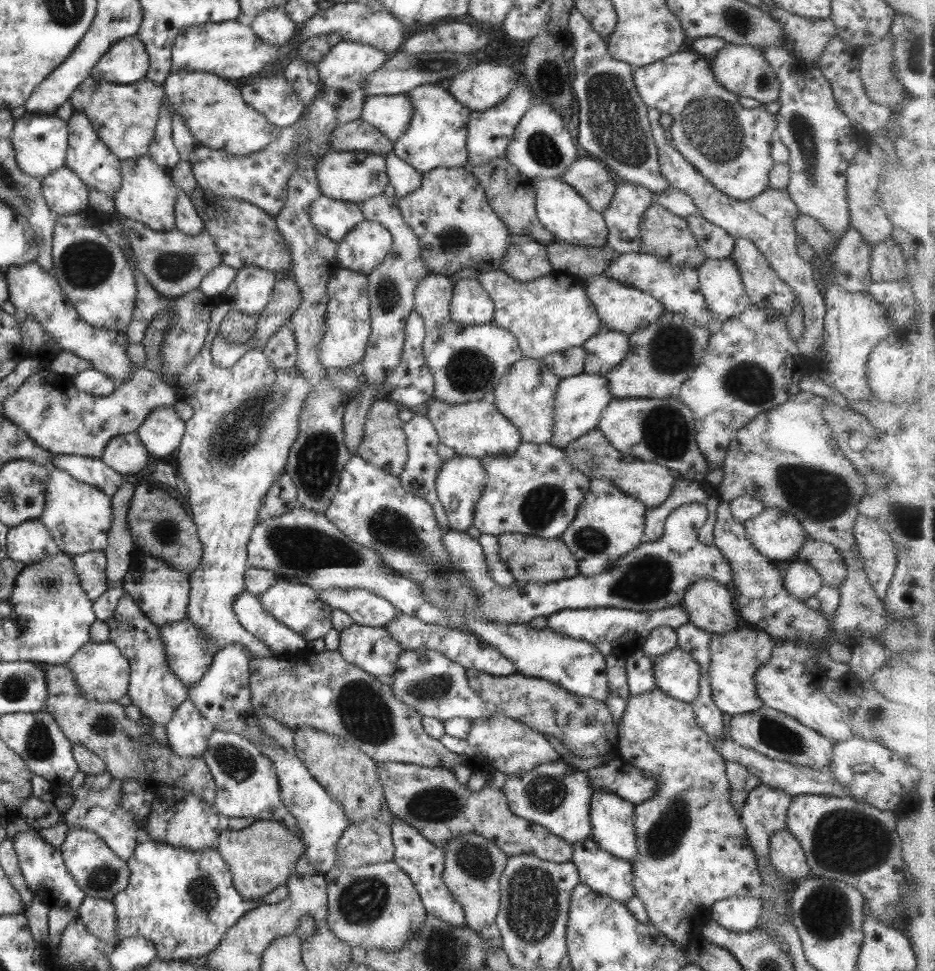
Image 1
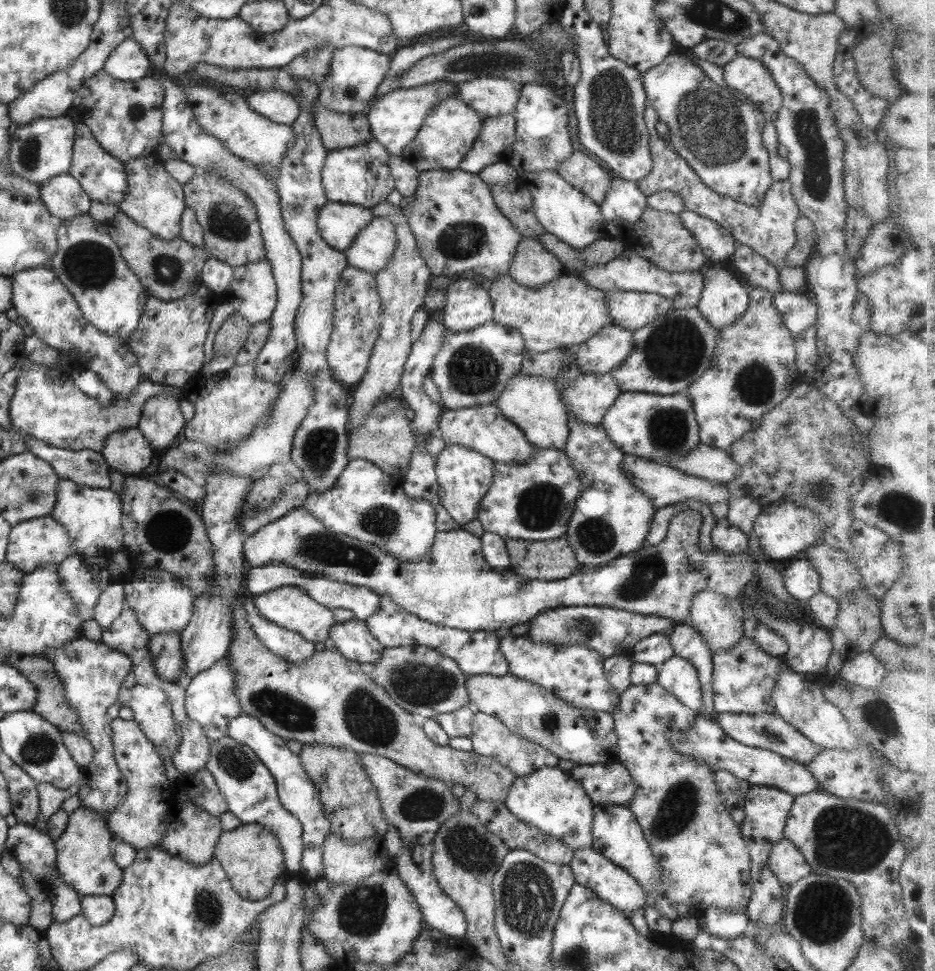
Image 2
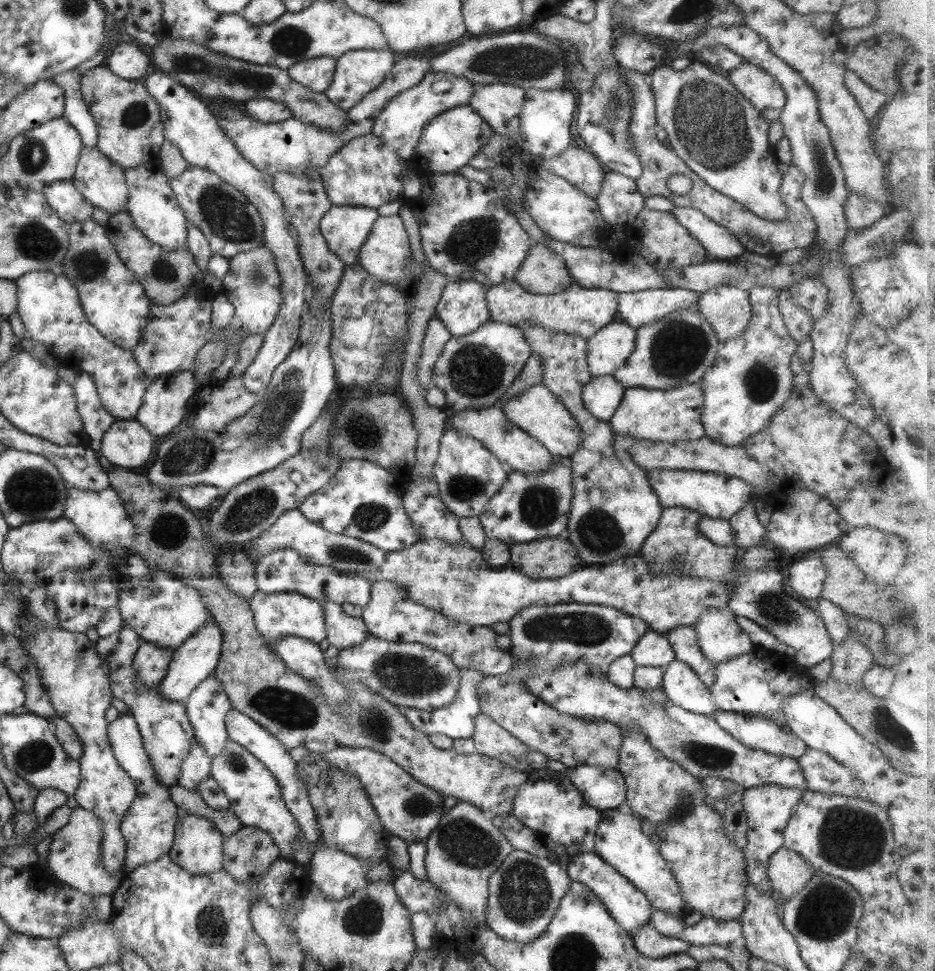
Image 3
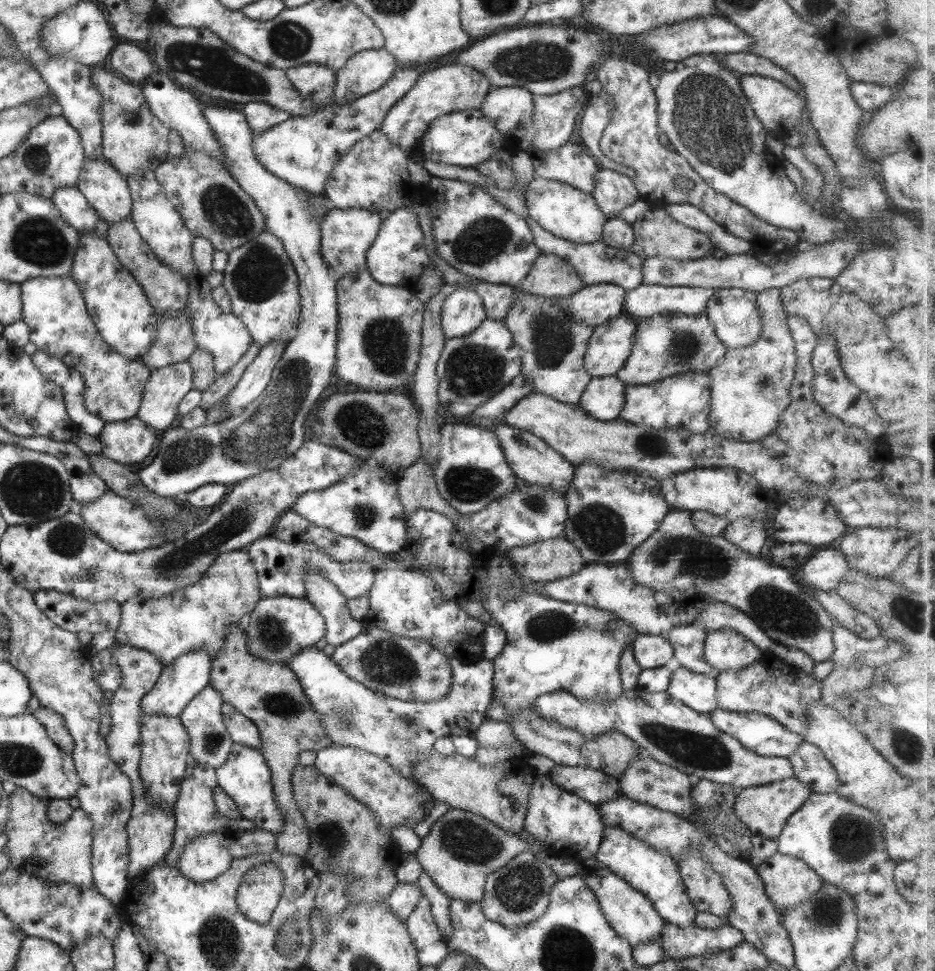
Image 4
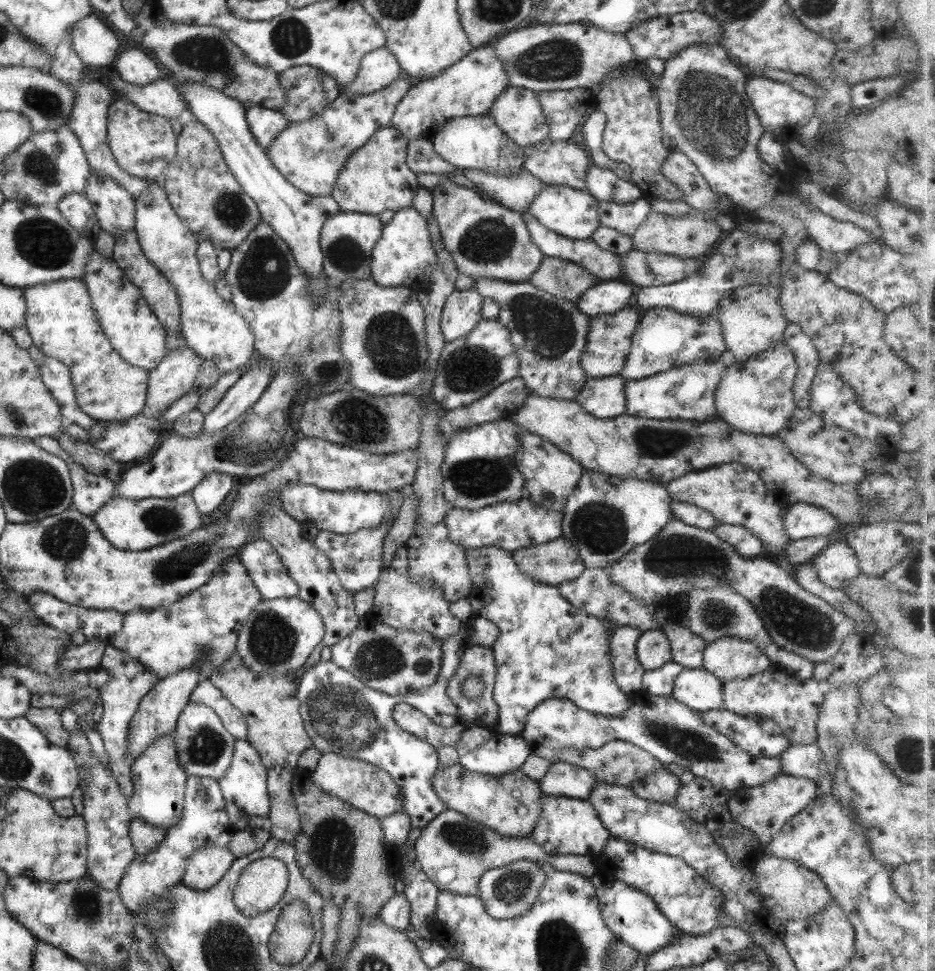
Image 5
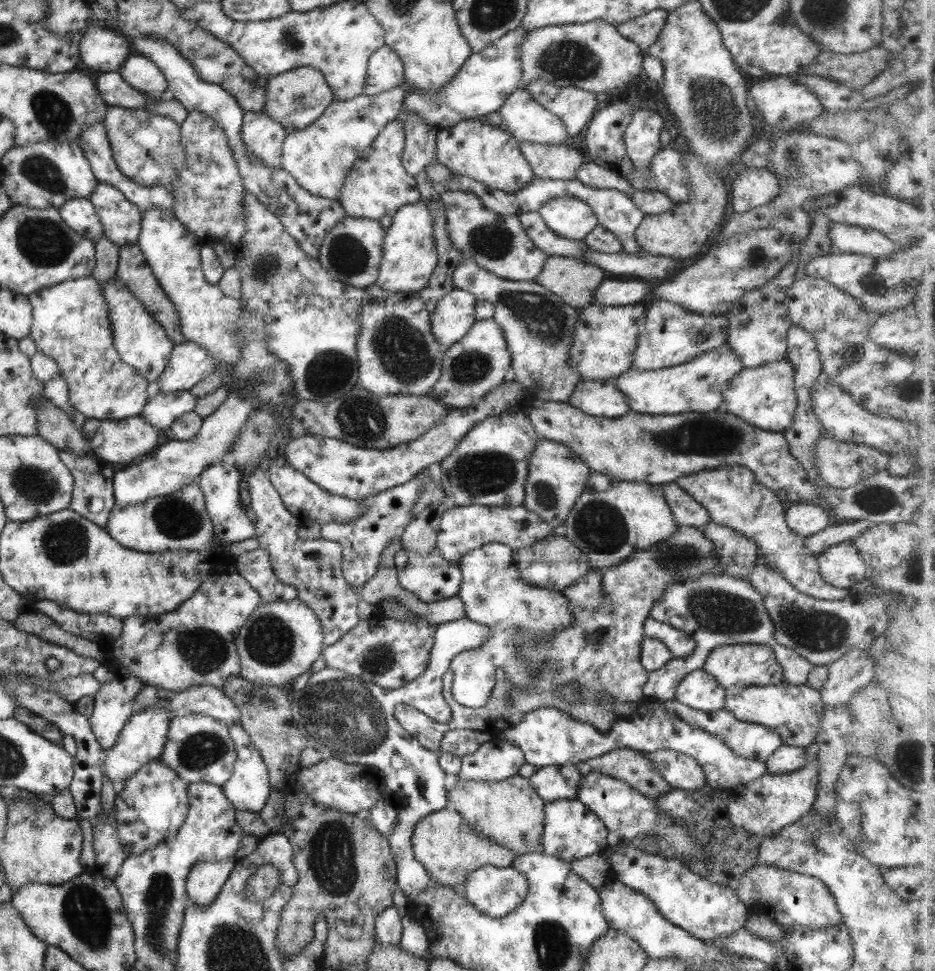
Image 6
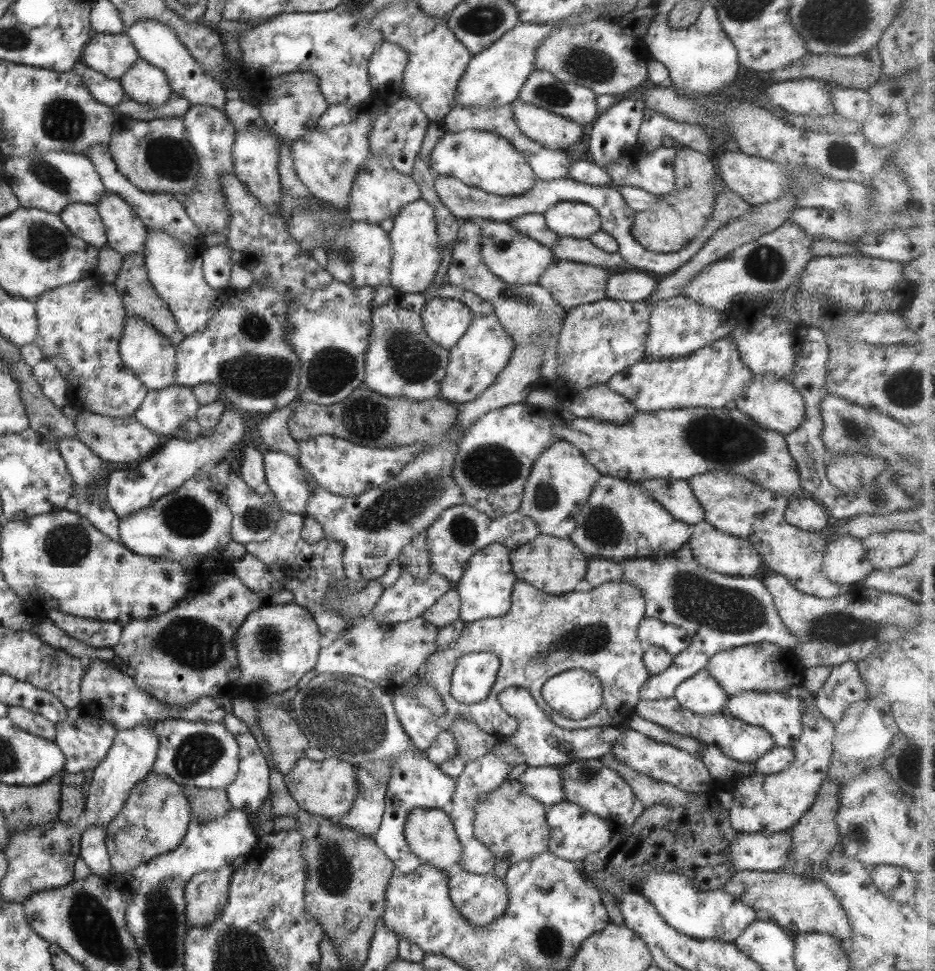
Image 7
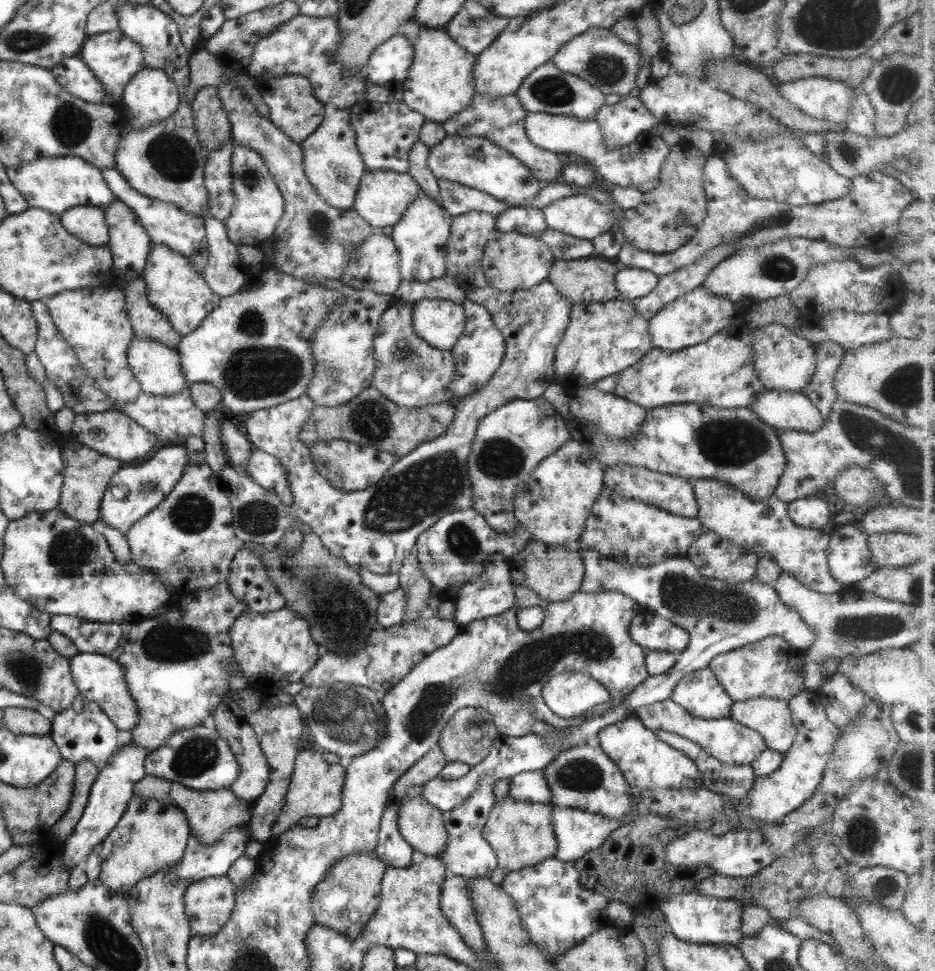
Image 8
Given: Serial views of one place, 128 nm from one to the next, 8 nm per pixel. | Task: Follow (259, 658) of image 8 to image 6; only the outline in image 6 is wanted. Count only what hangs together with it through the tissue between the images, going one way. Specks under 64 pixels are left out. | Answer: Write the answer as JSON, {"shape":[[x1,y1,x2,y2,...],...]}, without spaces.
{"shape":[[297,598,287,602,260,602,237,631,235,646,239,656,241,677,255,683,258,689,267,686,290,689,293,680,311,667,315,659,321,656,324,648,319,619]]}

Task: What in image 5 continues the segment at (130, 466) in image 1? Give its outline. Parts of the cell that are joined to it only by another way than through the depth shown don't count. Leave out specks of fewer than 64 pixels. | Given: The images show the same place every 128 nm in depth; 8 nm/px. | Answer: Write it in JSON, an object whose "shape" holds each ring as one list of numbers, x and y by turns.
{"shape":[[142,413,125,420,95,421,88,432,88,443,107,458,131,462,153,450,160,432,159,421]]}

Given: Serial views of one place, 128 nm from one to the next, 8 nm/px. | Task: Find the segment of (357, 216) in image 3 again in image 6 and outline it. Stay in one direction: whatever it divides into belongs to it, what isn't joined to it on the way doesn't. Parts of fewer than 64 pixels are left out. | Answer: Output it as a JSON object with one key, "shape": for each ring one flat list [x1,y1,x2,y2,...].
{"shape":[[346,216,327,231,316,259,333,280,362,289,377,279,385,232,378,220]]}

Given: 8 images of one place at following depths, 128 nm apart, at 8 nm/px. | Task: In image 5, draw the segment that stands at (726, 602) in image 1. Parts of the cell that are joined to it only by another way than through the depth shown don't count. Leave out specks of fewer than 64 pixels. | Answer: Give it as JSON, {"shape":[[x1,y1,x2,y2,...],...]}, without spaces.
{"shape":[[726,634,706,645,700,668,716,676,723,684,769,669,771,664,769,658,753,643]]}

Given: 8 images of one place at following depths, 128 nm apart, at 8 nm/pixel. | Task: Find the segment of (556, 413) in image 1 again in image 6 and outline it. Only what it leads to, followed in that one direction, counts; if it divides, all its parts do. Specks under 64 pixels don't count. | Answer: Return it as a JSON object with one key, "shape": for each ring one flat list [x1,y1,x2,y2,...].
{"shape":[[610,379,580,380,566,402,583,414,603,419,616,419,629,411,625,397]]}

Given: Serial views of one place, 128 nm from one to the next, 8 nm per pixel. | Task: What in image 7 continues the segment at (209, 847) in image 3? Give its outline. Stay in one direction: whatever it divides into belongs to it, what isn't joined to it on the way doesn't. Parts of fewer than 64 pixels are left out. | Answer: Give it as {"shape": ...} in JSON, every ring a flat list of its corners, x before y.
{"shape":[[225,865,215,871,195,874,184,886,187,926,203,927,215,921,229,897,233,867]]}

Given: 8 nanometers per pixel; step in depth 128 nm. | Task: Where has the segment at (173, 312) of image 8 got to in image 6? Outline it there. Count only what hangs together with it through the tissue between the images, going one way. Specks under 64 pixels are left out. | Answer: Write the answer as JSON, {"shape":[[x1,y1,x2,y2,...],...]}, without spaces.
{"shape":[[159,208,143,211,140,226,141,230,136,245,142,252,147,266,151,269,162,292,168,297,170,304,173,304,184,341,203,346,209,356,223,365,237,363,240,358,239,346,242,343,242,332,238,332,240,328,238,321,242,312,240,302,224,296,217,285,212,286,204,280,200,262,202,243,171,214,171,211,163,211]]}

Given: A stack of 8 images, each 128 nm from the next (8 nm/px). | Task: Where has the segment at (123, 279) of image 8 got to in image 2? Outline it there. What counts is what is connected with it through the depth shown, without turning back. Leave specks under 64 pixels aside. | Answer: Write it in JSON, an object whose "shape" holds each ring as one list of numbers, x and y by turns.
{"shape":[[79,121,79,123,74,123,74,126,73,158,68,173,77,180,91,201,97,200,101,204,119,204,123,200,127,188,123,163,113,158,99,146,85,124]]}

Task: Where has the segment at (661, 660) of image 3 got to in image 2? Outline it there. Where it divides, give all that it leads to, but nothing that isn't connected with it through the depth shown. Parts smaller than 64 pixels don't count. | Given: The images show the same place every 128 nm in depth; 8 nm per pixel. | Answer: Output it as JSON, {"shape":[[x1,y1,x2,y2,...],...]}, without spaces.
{"shape":[[661,632,650,634,638,640,628,654,628,657,633,663,645,663,658,667,673,655,669,637]]}

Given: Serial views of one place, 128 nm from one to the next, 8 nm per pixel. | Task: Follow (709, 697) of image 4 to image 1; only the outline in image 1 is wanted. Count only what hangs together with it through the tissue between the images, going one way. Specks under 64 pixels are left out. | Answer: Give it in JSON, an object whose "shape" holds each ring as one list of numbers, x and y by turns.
{"shape":[[675,647,652,659,654,686,667,696,691,704,698,695,699,665]]}

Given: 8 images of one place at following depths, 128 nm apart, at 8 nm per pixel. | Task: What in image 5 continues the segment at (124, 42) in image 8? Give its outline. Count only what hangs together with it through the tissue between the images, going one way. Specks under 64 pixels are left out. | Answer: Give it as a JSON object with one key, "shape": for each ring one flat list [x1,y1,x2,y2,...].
{"shape":[[89,14,69,31,71,48,89,66,108,66,117,58,119,40,112,28,99,16]]}

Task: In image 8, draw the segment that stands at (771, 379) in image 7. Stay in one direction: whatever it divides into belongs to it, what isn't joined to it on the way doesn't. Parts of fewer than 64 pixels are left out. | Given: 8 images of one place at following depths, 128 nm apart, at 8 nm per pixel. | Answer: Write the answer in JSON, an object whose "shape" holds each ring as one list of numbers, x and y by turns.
{"shape":[[765,389,753,399,751,410,774,430,815,434,824,425,813,402,800,392]]}

